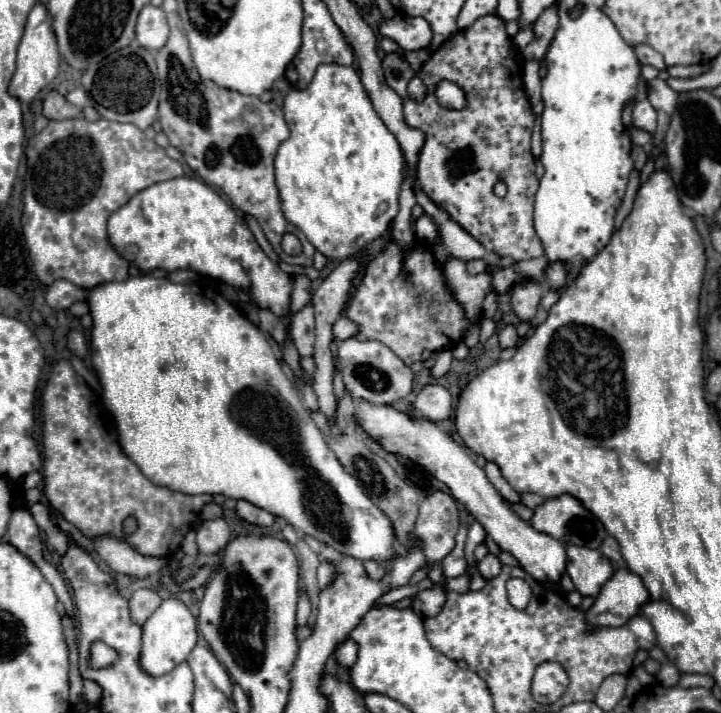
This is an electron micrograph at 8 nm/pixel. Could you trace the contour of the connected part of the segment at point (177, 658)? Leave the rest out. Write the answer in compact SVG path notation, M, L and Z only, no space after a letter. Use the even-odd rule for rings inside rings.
M168 598L142 626L142 654L138 658L138 666L150 676L162 676L186 660L190 650L196 646L196 640L198 630L194 616L178 598Z

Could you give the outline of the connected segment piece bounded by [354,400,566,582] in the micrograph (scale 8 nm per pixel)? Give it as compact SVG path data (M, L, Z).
M358 400L356 404L356 424L386 452L396 456L402 454L402 458L410 458L420 466L426 466L426 470L430 470L436 480L448 486L450 496L484 526L488 536L502 550L510 552L522 564L522 568L538 582L560 582L560 576L566 568L566 550L562 542L550 538L548 534L536 532L528 522L524 522L500 496L500 492L488 482L484 470L470 458L464 446L454 442L454 438L442 428L438 428L434 422L424 418L406 418L406 412L396 410L394 406L378 406L362 400Z

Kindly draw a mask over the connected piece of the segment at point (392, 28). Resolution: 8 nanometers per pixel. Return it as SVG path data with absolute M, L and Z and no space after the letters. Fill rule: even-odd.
M394 16L392 20L384 20L380 26L380 34L392 38L402 50L422 50L430 44L430 26L424 18L410 16Z

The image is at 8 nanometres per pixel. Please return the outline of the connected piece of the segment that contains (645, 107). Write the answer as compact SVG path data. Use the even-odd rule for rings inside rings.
M642 76L638 78L638 94L636 94L632 120L634 120L636 128L654 134L654 130L656 130L656 110L650 106L650 102L646 98L646 80Z

